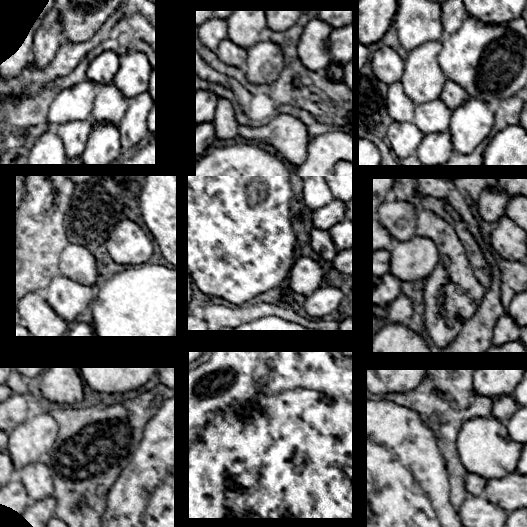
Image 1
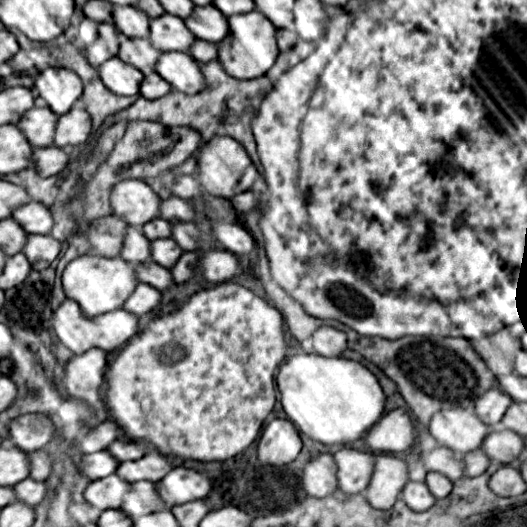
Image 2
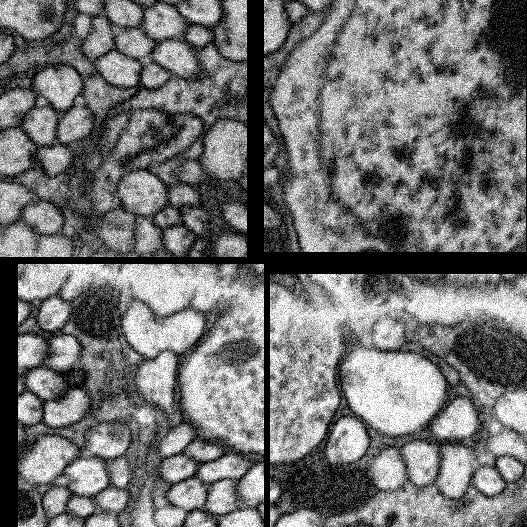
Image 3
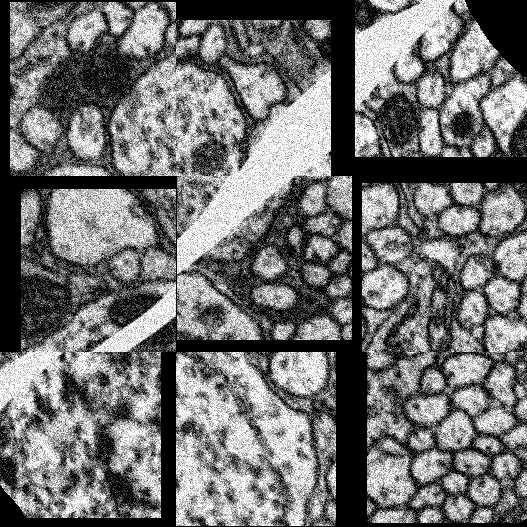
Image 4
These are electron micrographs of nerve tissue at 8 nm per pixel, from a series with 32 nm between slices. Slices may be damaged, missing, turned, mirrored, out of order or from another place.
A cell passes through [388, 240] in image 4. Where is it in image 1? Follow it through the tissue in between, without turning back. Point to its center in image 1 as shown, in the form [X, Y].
[397, 218]

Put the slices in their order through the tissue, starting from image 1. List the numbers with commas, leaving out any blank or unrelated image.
1, 2, 3, 4

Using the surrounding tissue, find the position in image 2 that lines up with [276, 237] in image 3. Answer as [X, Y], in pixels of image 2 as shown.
[245, 261]

